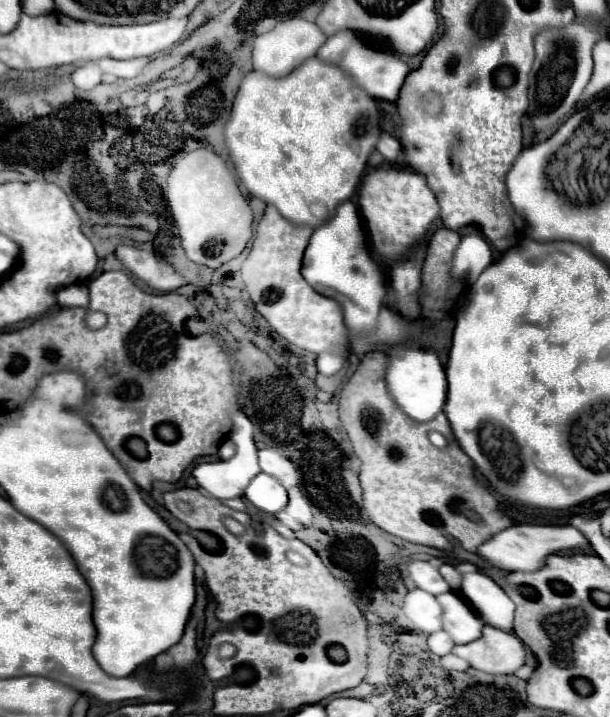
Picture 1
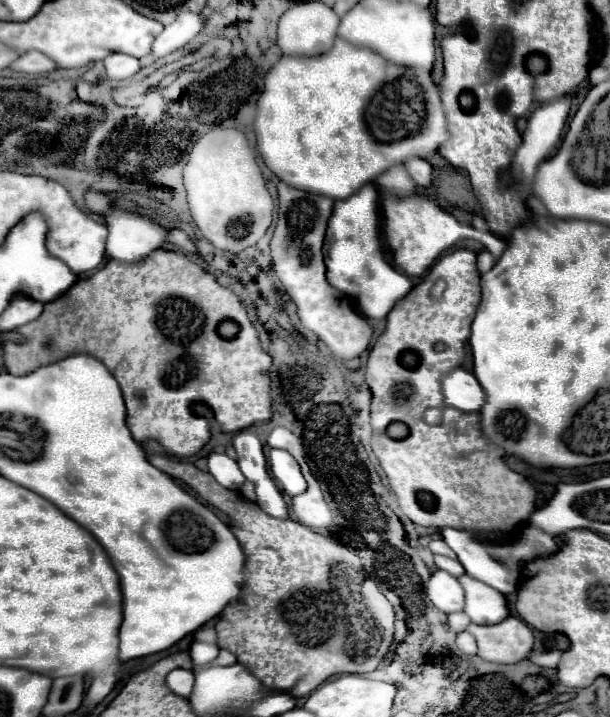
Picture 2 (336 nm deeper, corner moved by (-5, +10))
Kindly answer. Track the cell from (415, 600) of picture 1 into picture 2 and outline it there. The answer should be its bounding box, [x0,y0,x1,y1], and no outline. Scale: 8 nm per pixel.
[425,570,463,614]

